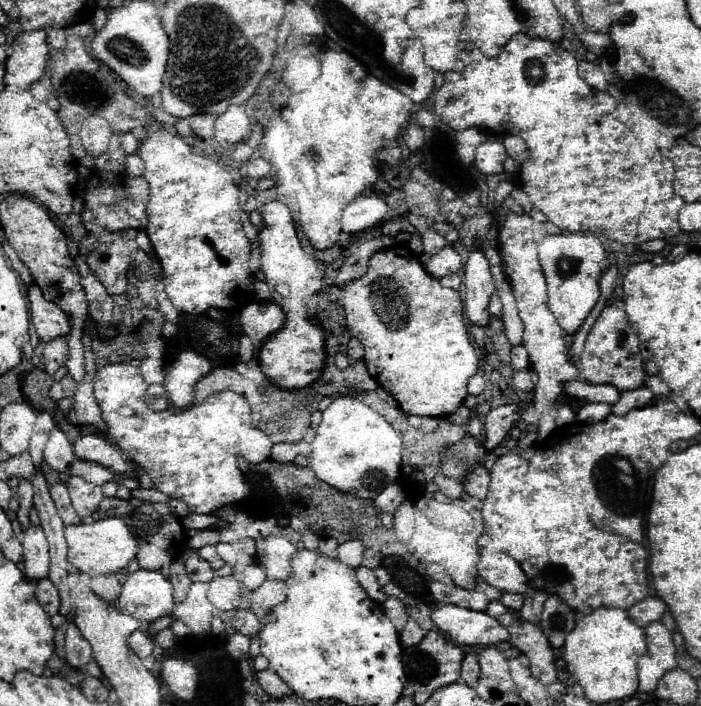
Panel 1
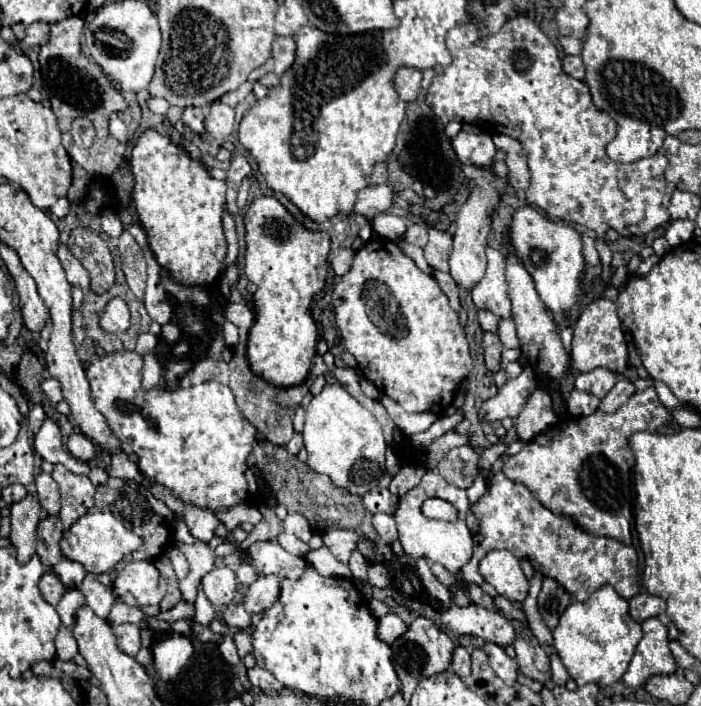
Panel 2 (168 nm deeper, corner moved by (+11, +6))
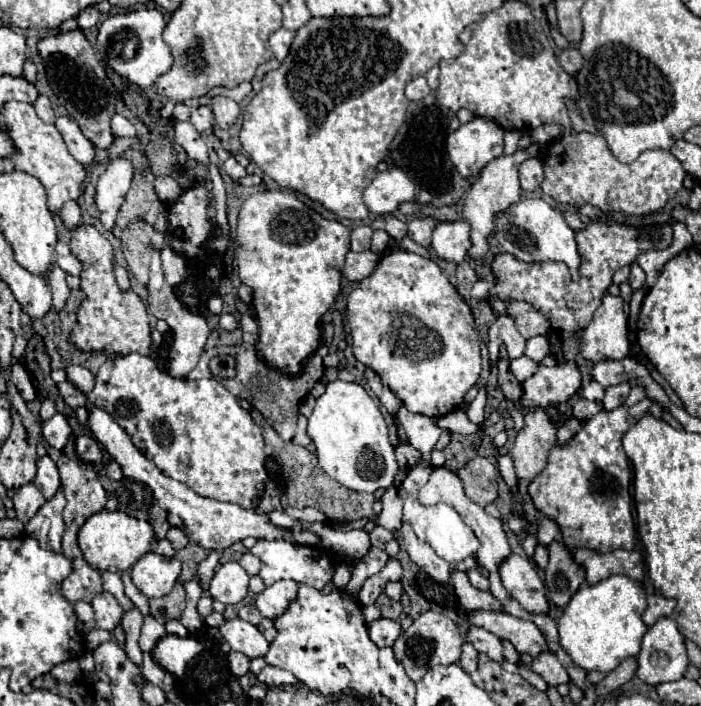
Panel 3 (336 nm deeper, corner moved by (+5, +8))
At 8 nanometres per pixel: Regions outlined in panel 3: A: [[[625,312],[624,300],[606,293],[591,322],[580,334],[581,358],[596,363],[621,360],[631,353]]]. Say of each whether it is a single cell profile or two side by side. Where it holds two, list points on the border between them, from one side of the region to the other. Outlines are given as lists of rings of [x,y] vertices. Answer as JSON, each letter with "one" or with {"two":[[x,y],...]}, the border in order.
{"A":"one"}

